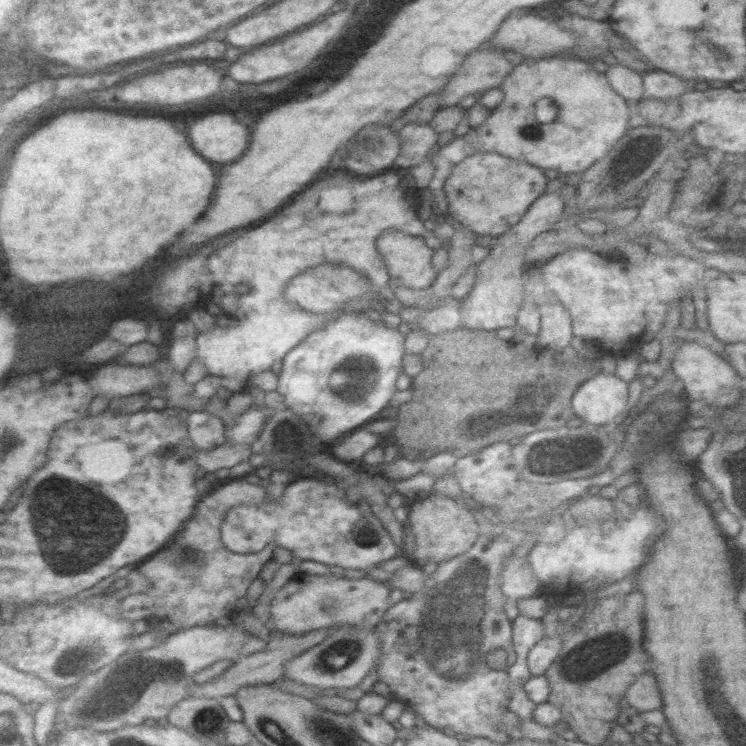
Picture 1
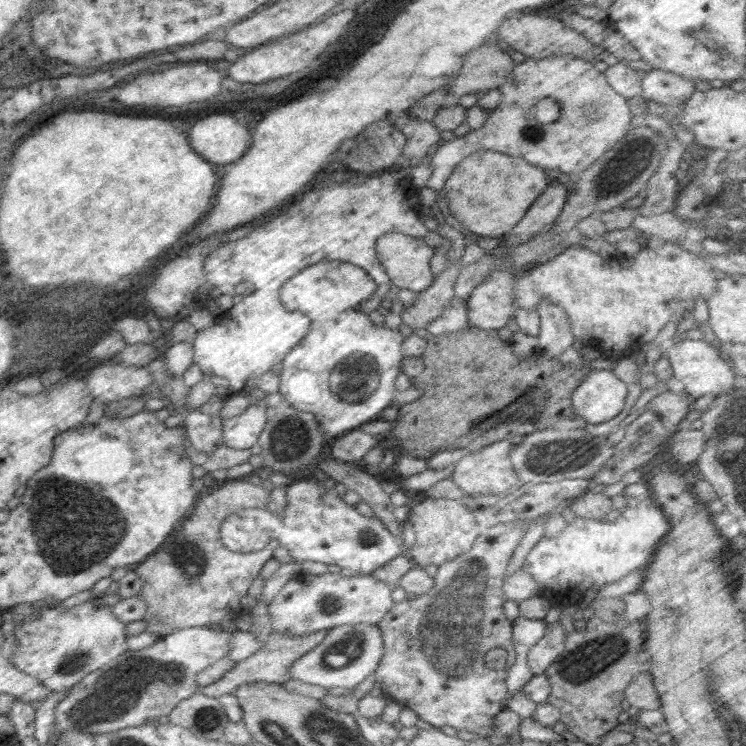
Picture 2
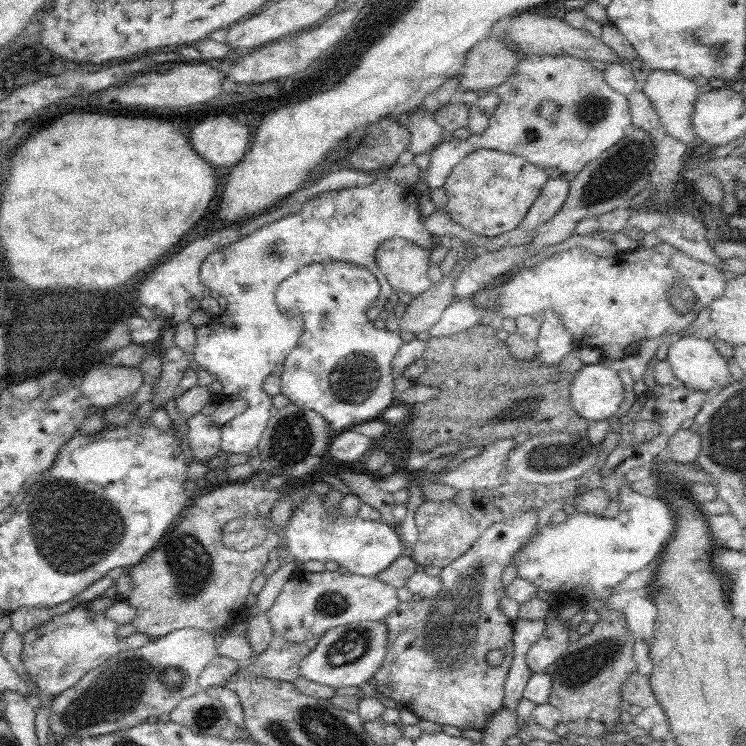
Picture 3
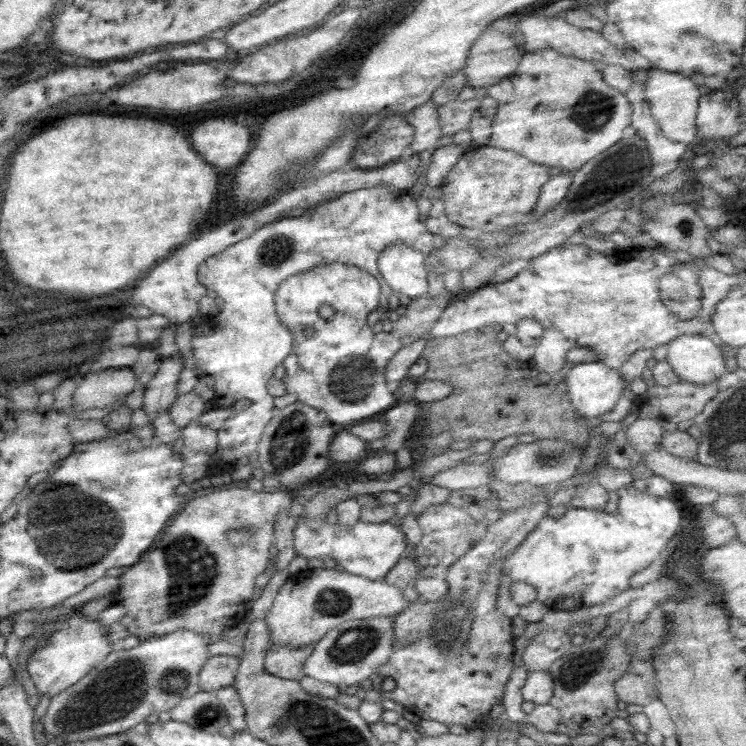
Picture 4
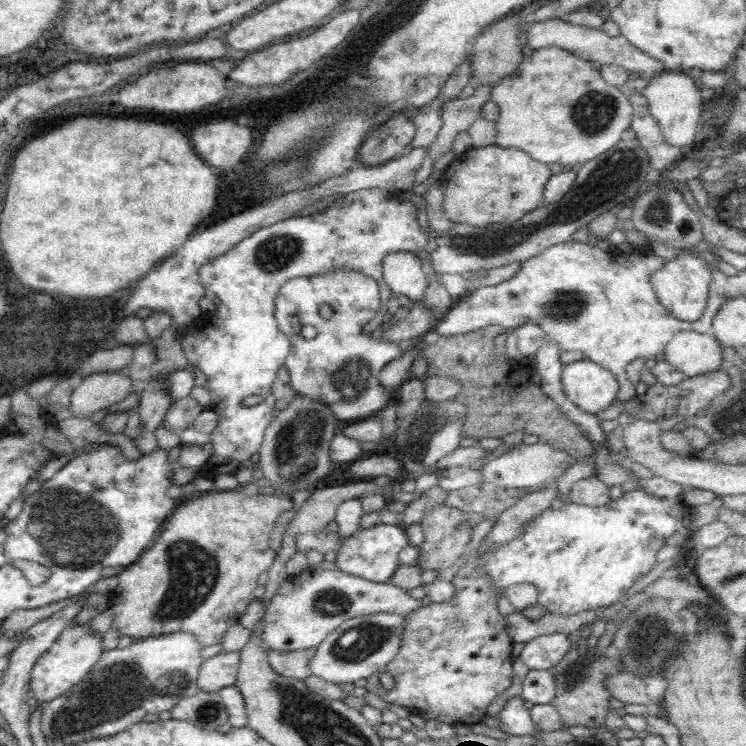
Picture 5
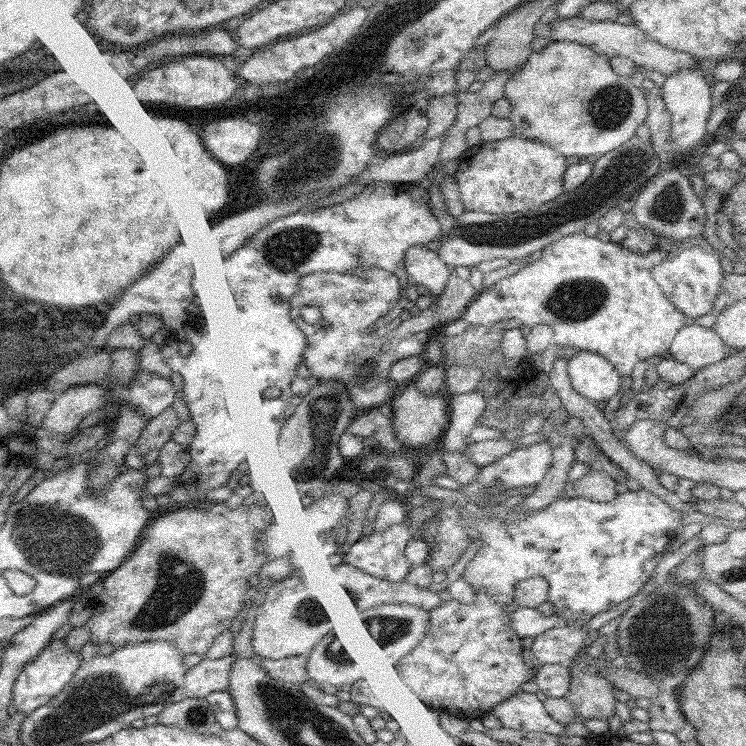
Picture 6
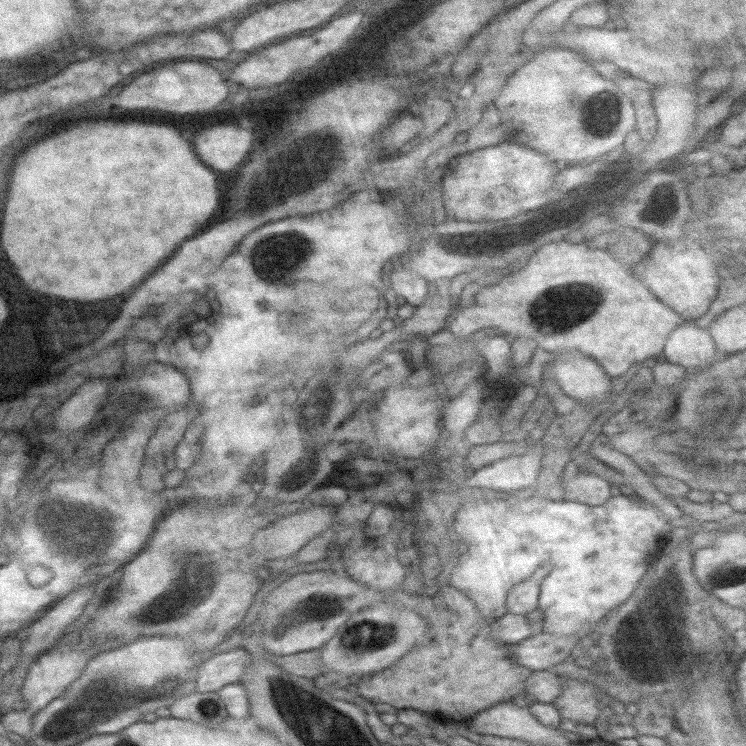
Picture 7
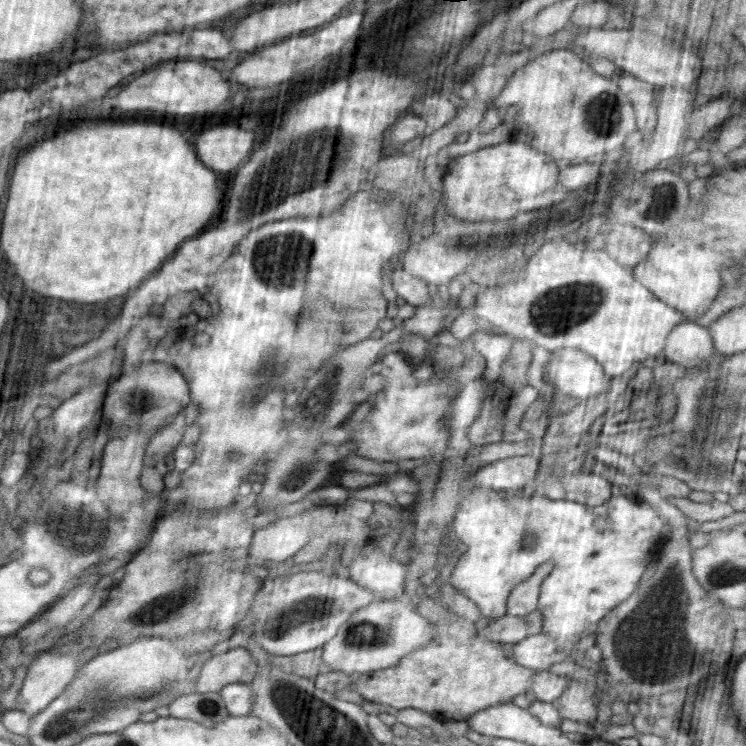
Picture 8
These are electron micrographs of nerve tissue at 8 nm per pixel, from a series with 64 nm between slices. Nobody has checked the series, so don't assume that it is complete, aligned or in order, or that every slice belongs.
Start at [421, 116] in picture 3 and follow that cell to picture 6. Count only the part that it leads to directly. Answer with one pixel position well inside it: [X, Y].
[440, 114]

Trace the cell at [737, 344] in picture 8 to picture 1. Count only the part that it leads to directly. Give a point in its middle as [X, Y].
[740, 307]

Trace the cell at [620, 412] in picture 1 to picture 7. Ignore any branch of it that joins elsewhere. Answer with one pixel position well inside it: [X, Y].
[582, 379]

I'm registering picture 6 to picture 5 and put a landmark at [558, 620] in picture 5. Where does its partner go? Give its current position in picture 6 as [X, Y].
[569, 615]

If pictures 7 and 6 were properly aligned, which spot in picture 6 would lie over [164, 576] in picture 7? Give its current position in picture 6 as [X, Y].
[149, 584]

